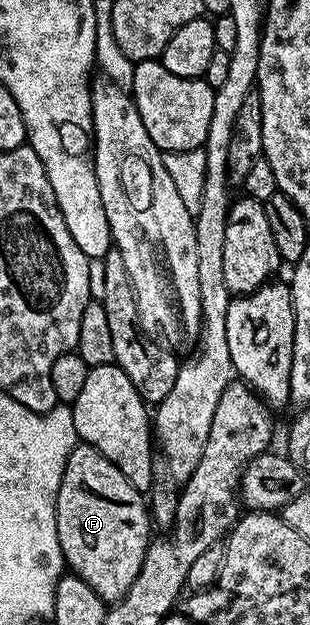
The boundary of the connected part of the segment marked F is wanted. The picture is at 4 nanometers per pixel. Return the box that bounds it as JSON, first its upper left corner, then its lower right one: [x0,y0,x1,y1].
[56,442,150,602]

